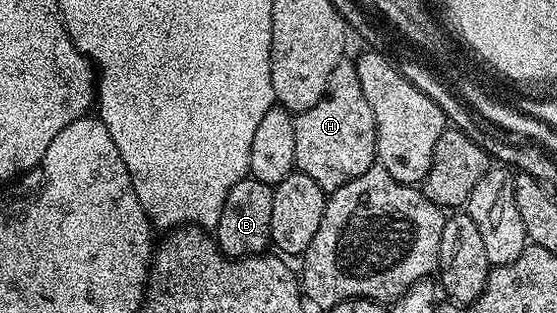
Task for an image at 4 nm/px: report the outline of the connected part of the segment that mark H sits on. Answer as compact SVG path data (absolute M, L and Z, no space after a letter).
M354 62L339 63L337 69L333 69L333 77L329 77L329 85L325 89L321 101L317 101L317 105L313 105L313 109L305 109L295 115L295 136L297 137L296 168L309 177L313 177L313 181L317 181L317 185L321 185L324 193L341 189L341 185L361 177L361 173L376 166L375 118L373 109L369 109L369 101L365 101L365 93L361 93L361 81L357 79Z

